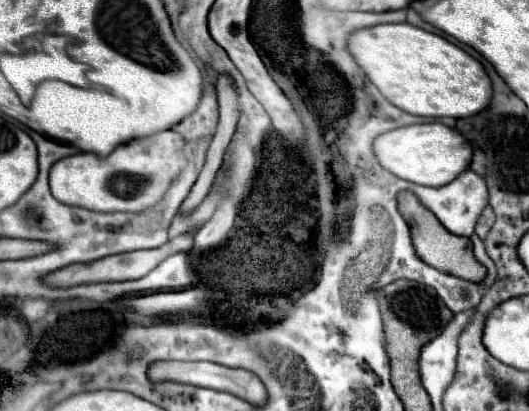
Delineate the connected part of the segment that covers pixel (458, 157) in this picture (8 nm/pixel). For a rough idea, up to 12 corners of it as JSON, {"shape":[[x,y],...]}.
{"shape":[[443,123],[373,141],[383,169],[429,187],[451,183],[473,155]]}

